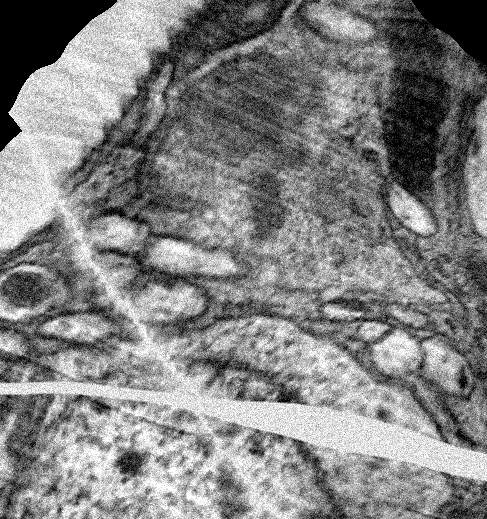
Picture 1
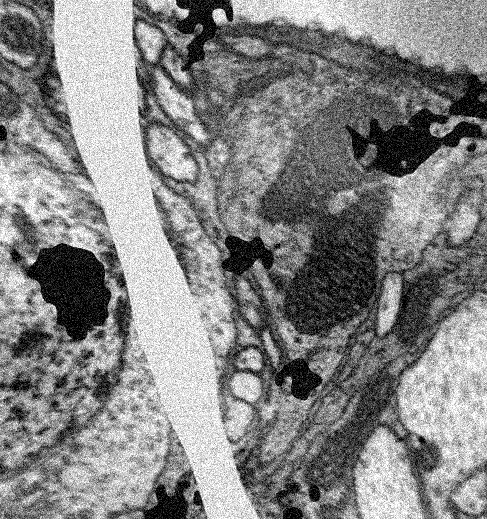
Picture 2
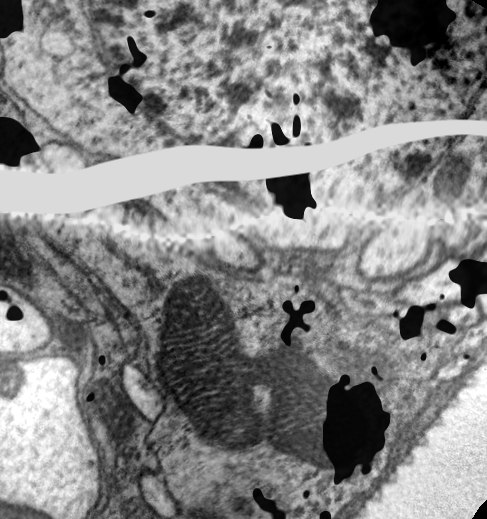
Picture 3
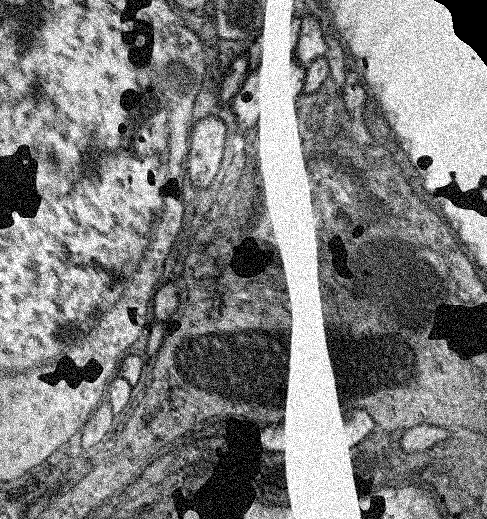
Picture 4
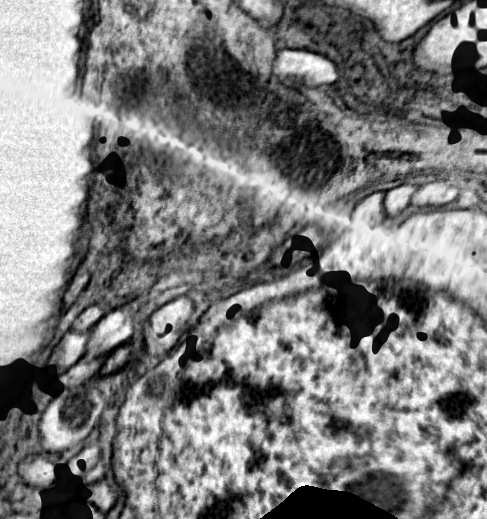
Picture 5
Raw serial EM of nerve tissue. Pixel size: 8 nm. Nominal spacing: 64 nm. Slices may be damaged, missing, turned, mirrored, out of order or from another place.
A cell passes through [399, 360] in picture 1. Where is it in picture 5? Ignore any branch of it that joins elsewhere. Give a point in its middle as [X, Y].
[396, 201]

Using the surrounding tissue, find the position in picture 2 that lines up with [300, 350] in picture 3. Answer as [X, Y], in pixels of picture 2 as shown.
[278, 185]

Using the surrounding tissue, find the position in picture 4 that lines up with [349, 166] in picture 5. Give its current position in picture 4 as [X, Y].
[173, 378]

